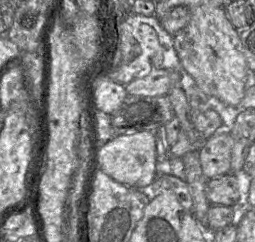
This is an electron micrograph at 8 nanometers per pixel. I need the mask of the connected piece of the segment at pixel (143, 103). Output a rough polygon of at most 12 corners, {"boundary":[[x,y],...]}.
{"boundary":[[127,95],[114,136],[156,130],[174,118],[167,95]]}

